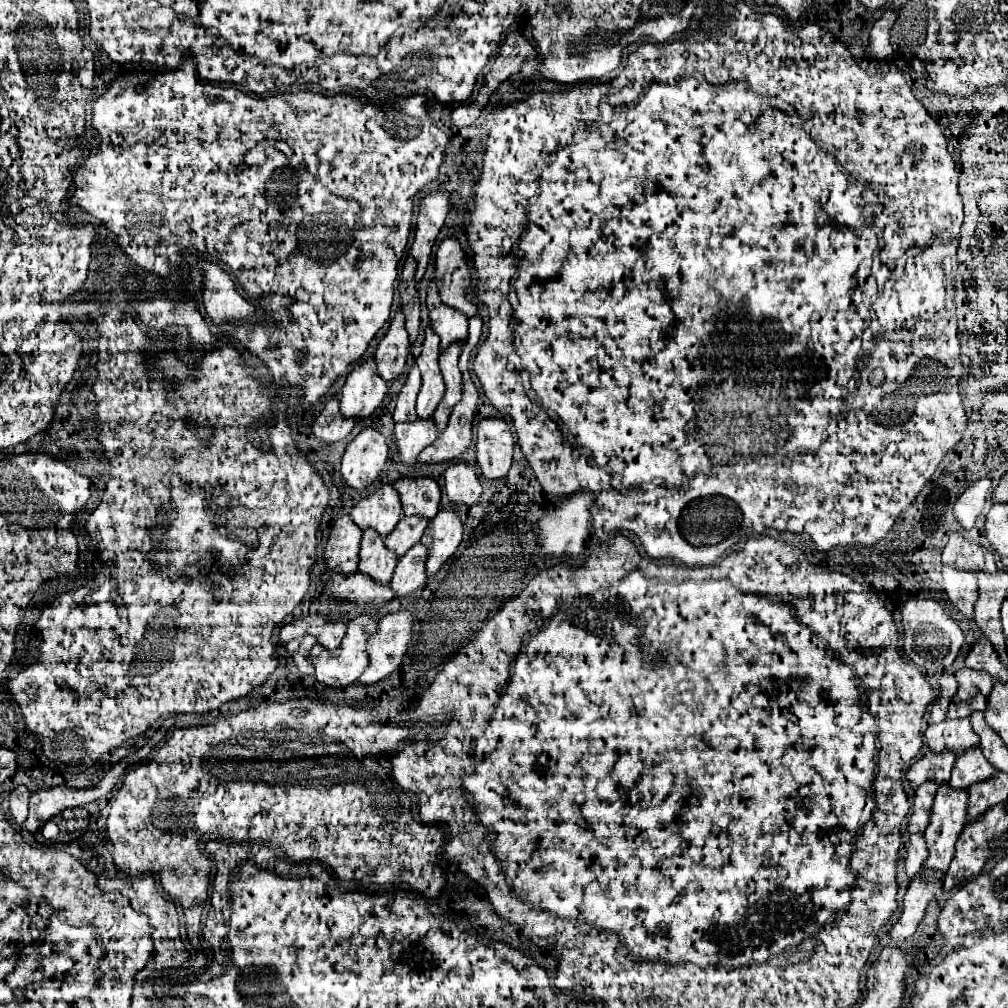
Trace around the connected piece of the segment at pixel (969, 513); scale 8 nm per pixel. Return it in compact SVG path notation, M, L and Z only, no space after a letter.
M982 478L976 484L972 484L954 504L954 516L958 520L958 524L964 530L972 530L974 520L978 518L978 514L982 512L986 500L988 500L988 492L990 492L992 484L990 478Z

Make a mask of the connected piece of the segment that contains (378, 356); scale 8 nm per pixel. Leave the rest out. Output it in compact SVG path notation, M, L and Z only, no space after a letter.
M398 310L396 318L390 322L388 332L380 340L378 350L374 354L378 376L382 376L386 384L396 382L404 372L406 358L408 358L408 334L404 328L402 310Z

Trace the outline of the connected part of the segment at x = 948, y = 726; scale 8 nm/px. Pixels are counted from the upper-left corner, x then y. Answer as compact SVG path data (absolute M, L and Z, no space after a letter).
M970 718L944 720L940 724L930 724L924 736L926 736L928 748L936 754L944 750L962 754L970 748L978 748L978 736L970 726Z

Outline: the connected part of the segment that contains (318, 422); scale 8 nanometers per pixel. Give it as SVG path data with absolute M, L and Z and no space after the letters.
M332 398L324 404L324 410L320 412L320 416L314 420L312 424L312 434L320 440L324 440L326 444L334 444L344 440L354 428L354 422L346 422L340 414L338 414L338 400Z

